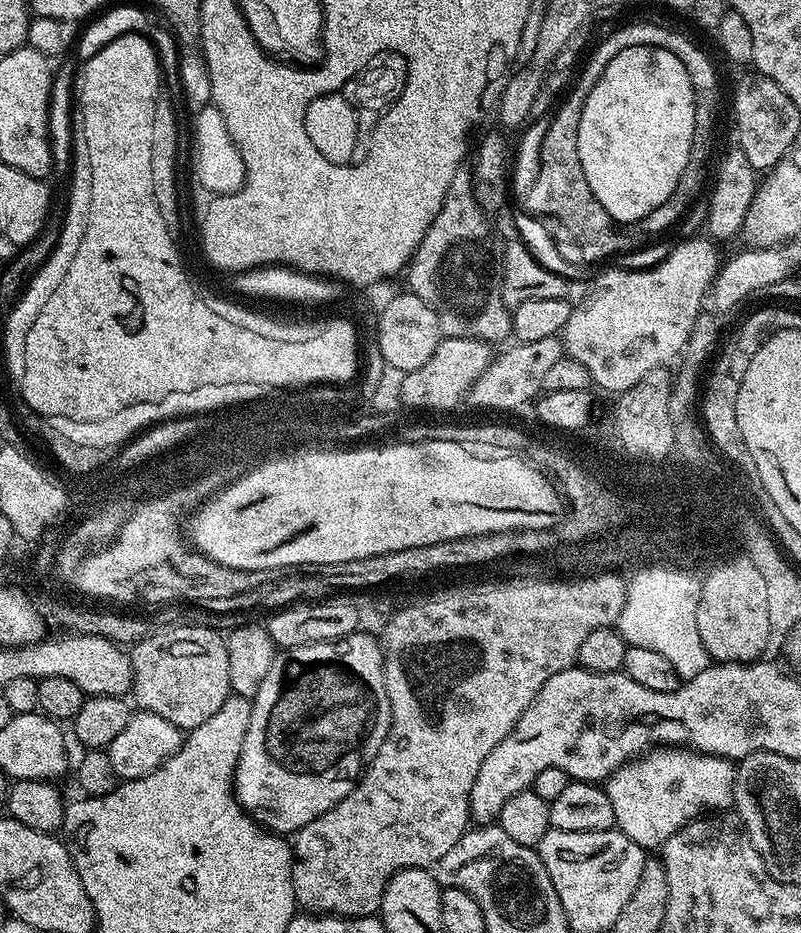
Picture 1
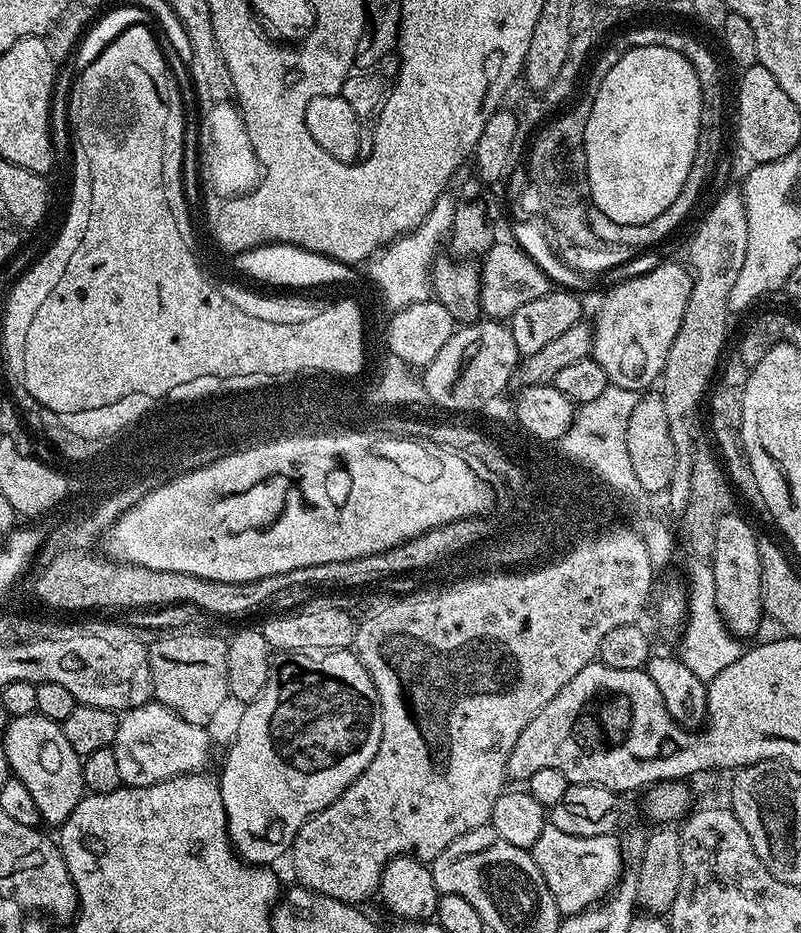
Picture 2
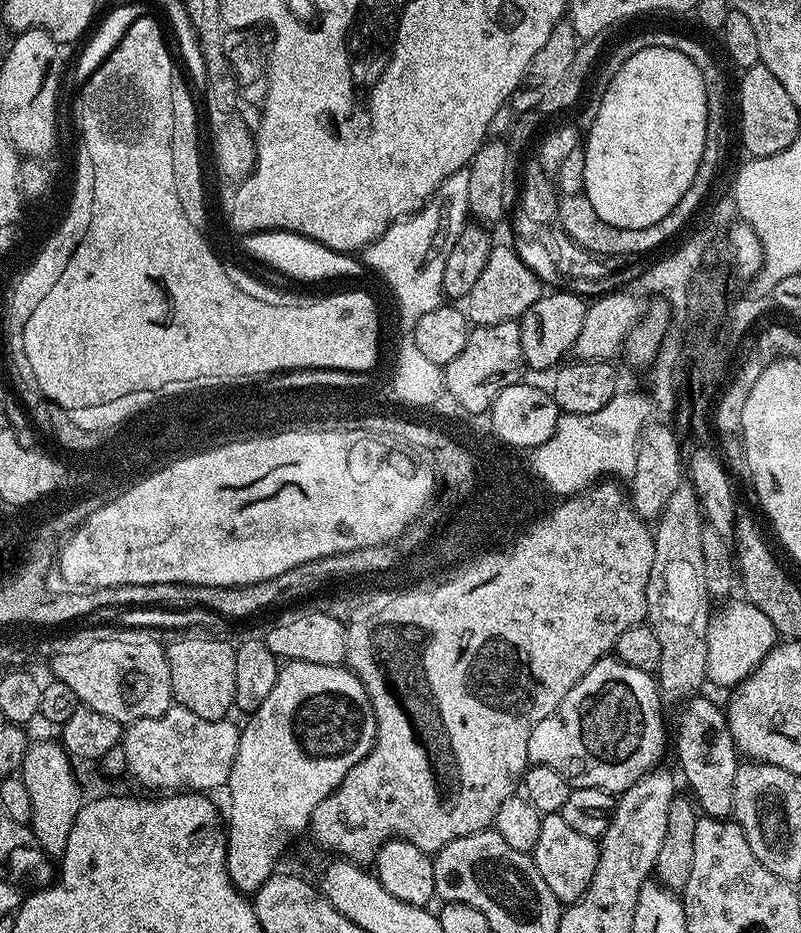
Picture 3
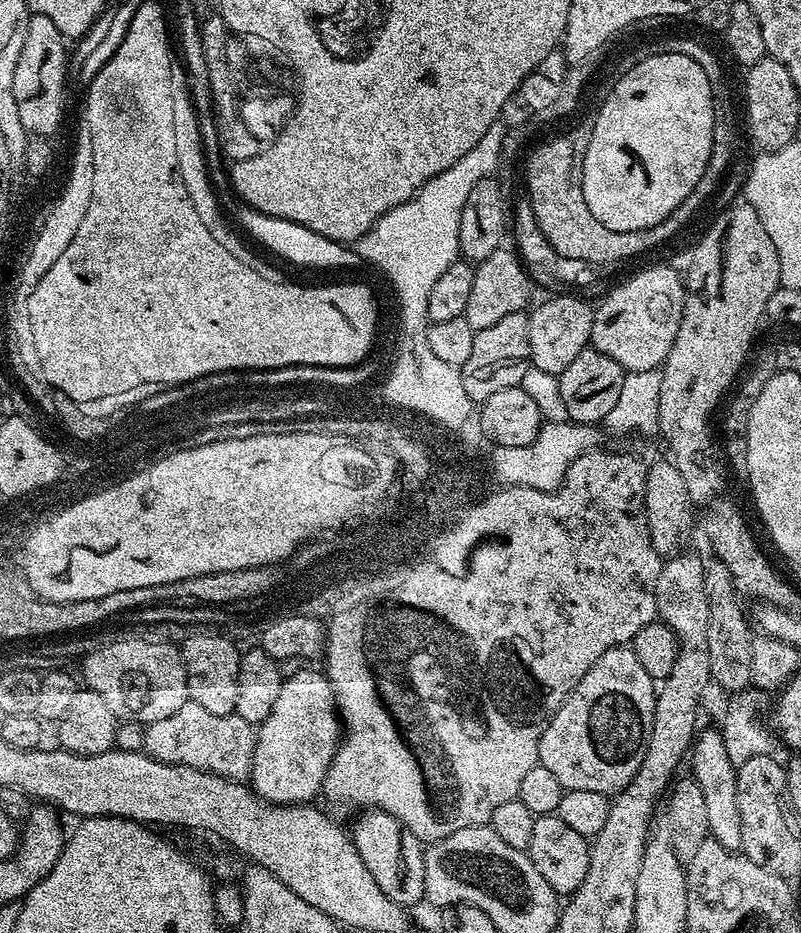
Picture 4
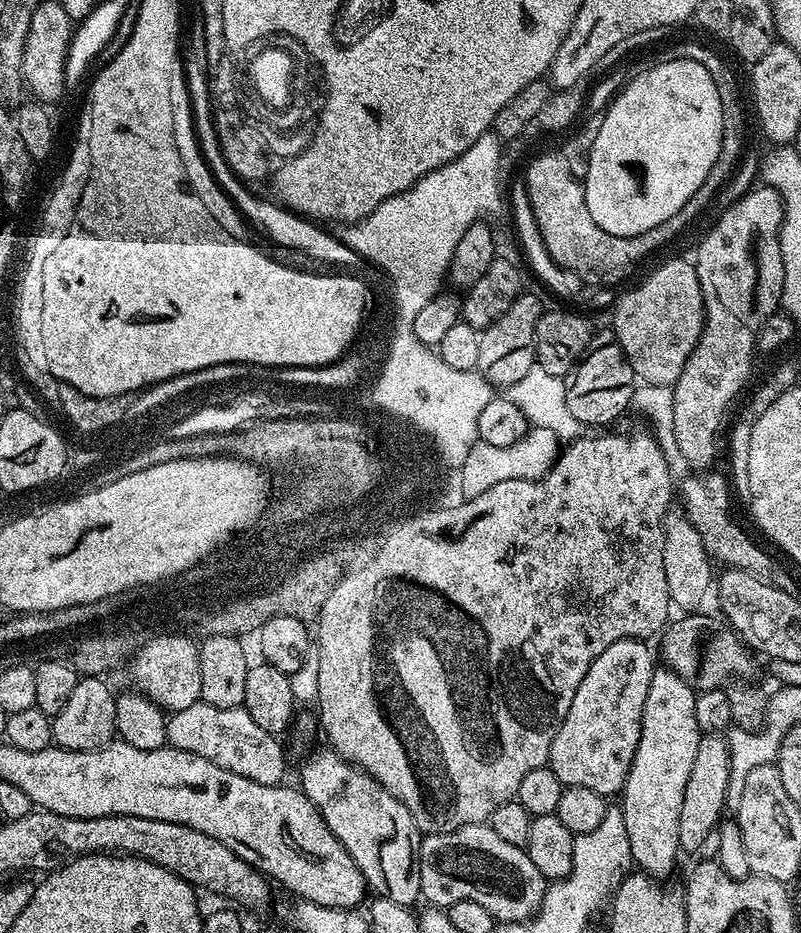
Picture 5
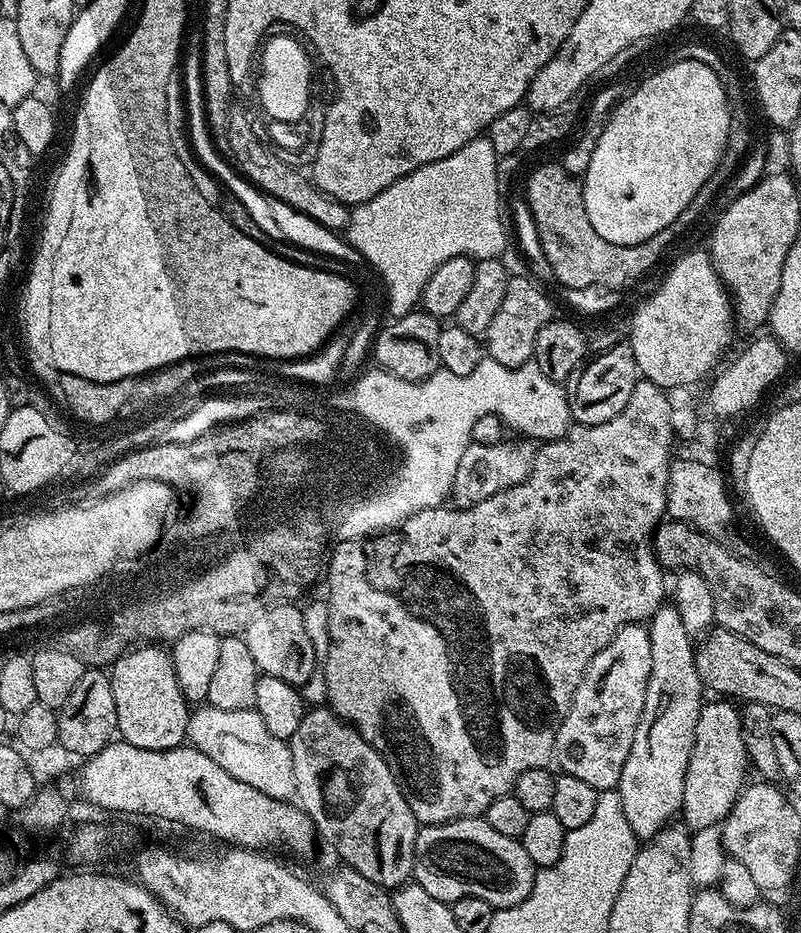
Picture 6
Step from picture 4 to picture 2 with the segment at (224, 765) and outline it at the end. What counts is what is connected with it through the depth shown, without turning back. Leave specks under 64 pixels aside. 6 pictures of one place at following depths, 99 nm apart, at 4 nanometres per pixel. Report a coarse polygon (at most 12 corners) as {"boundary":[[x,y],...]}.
{"boundary":[[149,702],[120,716],[121,785],[207,769],[207,727]]}

